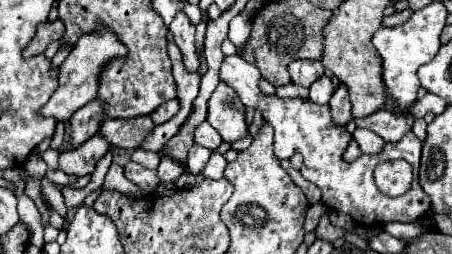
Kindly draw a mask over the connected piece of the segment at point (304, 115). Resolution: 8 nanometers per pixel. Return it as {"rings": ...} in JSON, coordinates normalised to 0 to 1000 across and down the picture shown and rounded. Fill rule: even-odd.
{"rings":[[[531,217],[500,224],[487,272],[487,311],[513,335],[535,390],[544,421],[571,429],[580,461],[606,500],[606,594],[615,626],[642,626],[650,602],[664,602],[673,618],[673,657],[664,665],[668,697],[695,720],[712,752],[712,791],[743,831],[757,831],[783,862],[788,886],[805,894],[827,894],[845,878],[867,878],[867,870],[925,870],[951,831],[951,783],[942,760],[934,760],[925,728],[925,665],[929,665],[929,594],[934,594],[934,555],[907,516],[898,524],[885,555],[876,563],[850,563],[850,587],[832,610],[801,610],[788,634],[761,634],[757,610],[779,555],[774,516],[765,492],[743,492],[735,469],[730,413],[695,413],[686,390],[619,390],[611,374],[584,374],[571,343],[575,287],[571,272],[540,240]],[[858,626],[898,626],[912,665],[916,665],[916,720],[912,744],[876,783],[854,776],[850,760],[836,752],[827,728],[827,665],[845,634]]]}

